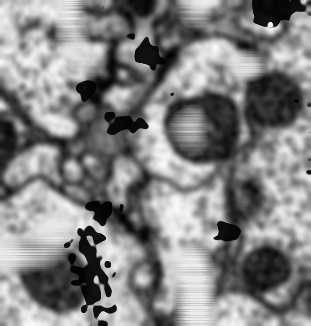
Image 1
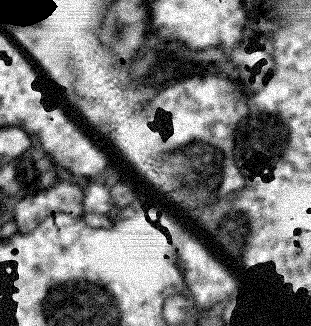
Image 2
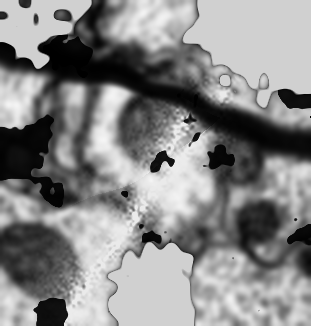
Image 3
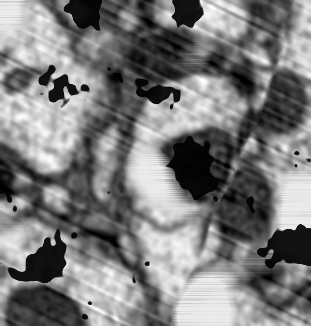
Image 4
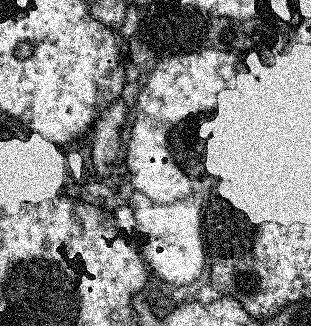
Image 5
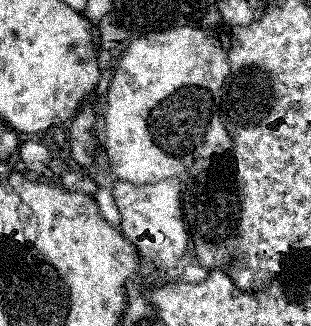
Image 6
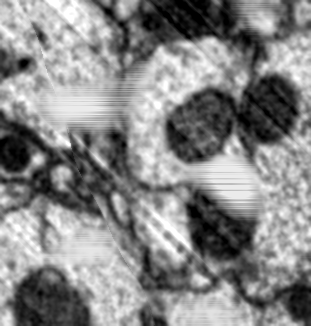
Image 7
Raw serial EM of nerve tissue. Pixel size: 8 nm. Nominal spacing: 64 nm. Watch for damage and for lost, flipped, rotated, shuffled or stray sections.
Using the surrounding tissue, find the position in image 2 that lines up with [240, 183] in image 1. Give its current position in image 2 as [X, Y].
[221, 230]

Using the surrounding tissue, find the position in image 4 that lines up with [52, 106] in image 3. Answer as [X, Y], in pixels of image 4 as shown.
[86, 154]

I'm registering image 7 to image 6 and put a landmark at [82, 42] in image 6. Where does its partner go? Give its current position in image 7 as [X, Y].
[106, 43]

